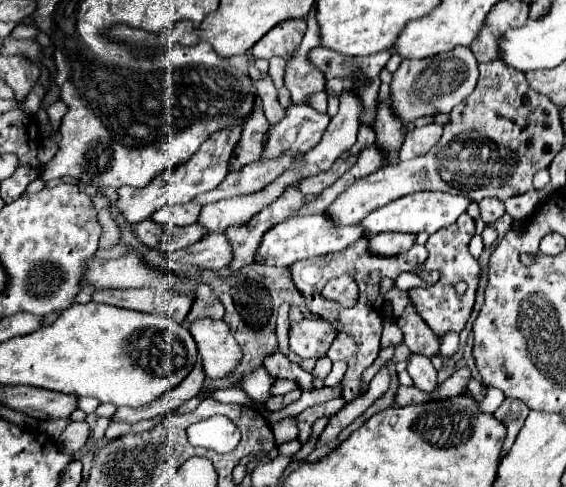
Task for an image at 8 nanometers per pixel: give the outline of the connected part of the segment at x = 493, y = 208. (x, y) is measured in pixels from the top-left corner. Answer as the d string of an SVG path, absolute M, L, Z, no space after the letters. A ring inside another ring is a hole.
M495 199L479 201L479 211L481 211L481 219L485 225L493 225L497 219L501 219L505 215L503 203L495 201Z

